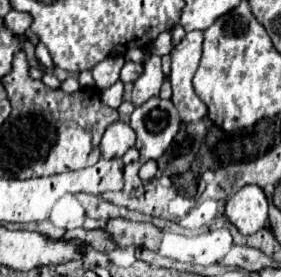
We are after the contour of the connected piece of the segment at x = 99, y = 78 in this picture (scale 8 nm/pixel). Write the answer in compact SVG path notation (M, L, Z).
M118 55L118 57L108 57L104 61L100 61L94 69L92 69L92 77L96 81L96 87L98 89L106 89L110 85L114 85L118 81L118 73L120 73L120 67L122 67L124 59Z

